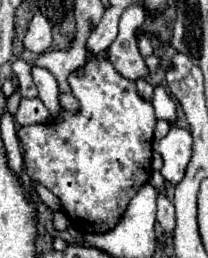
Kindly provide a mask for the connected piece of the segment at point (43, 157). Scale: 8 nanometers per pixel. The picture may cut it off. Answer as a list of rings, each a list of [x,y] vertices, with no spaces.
[[[102,56],[88,60],[84,74],[70,74],[68,82],[80,102],[78,112],[62,110],[60,124],[20,128],[20,140],[26,140],[28,176],[60,198],[78,232],[108,232],[118,224],[140,186],[150,180],[154,108],[138,94],[136,84],[120,76]]]

